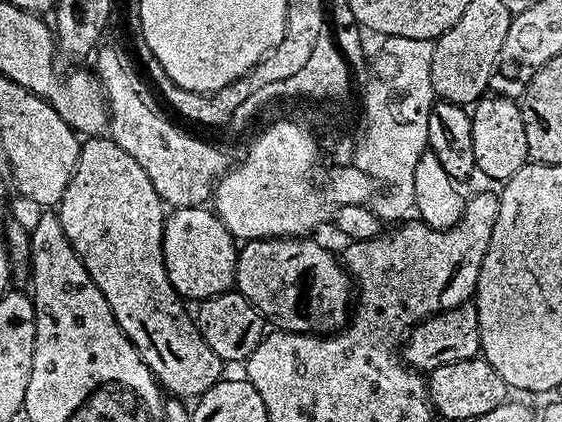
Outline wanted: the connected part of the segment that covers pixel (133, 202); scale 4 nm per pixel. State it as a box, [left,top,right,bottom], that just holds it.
[58,137,222,401]

